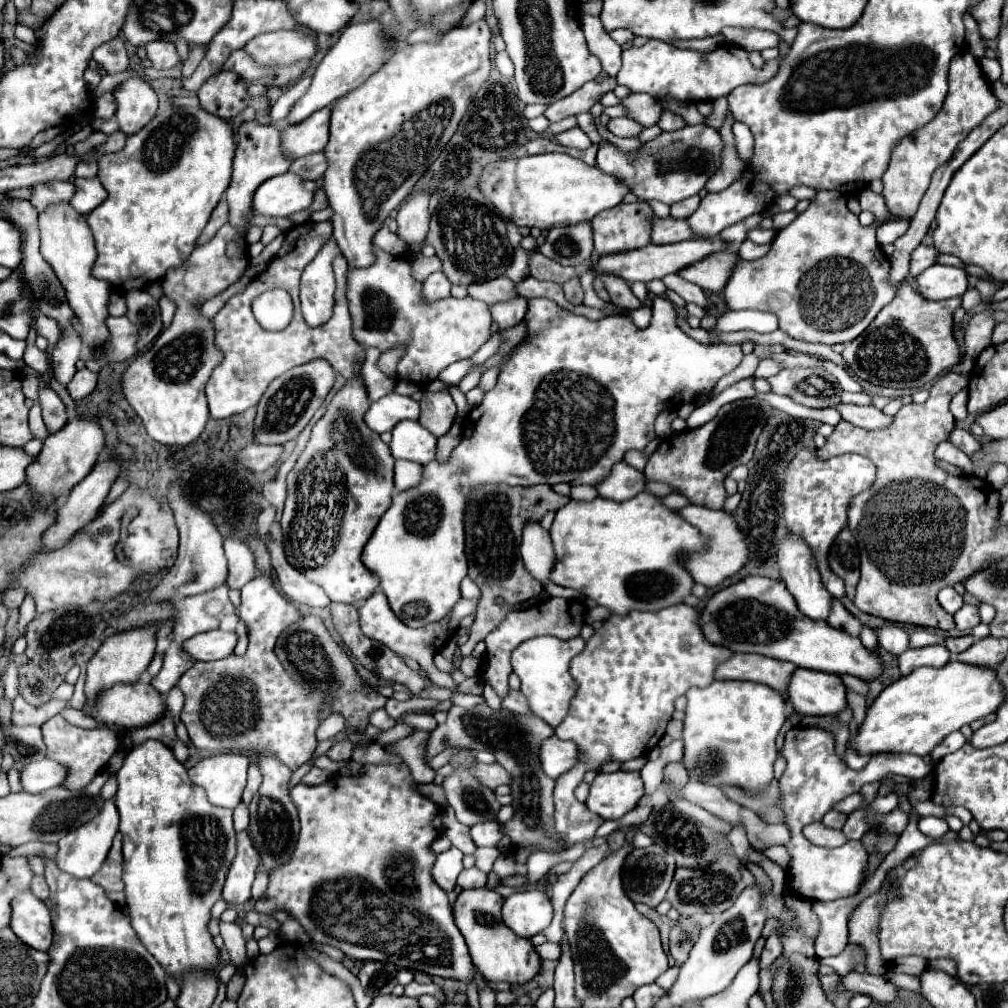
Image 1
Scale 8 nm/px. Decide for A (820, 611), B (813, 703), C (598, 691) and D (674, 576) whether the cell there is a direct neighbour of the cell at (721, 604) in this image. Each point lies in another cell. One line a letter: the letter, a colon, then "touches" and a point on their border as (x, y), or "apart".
A: touches (798, 607)
B: touches (819, 670)
C: touches (709, 640)
D: apart

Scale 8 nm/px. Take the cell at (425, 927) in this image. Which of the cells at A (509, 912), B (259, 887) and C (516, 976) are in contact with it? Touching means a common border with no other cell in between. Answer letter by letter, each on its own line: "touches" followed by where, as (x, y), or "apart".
A: apart
B: touches (266, 887)
C: touches (468, 949)

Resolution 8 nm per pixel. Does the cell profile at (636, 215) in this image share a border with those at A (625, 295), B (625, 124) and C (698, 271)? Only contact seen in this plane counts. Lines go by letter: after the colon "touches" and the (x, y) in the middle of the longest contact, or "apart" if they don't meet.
A: apart
B: apart
C: apart

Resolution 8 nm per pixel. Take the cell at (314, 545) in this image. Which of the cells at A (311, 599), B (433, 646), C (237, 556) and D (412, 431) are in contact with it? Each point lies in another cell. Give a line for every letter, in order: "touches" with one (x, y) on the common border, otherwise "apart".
A: touches (303, 572)
B: touches (367, 598)
C: apart
D: touches (390, 452)

